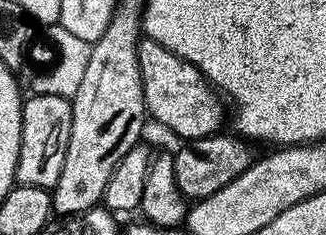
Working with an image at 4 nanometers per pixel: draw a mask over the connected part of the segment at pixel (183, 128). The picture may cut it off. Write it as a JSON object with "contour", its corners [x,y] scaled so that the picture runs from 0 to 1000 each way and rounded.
{"contour":[[[448,157],[426,170],[426,289],[439,332],[439,426],[451,451],[451,489],[475,502],[494,536],[552,574],[561,600],[641,583],[681,545],[672,536],[684,523],[687,409],[617,311],[617,294]]]}

